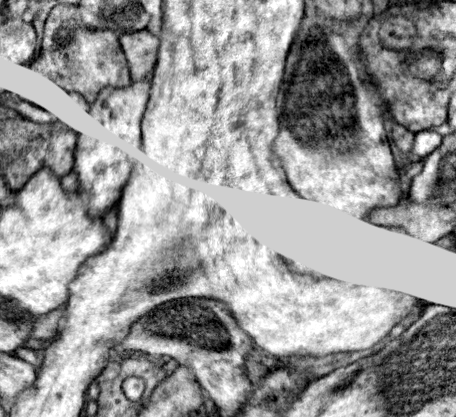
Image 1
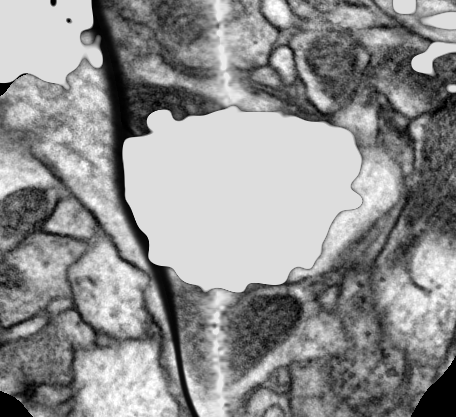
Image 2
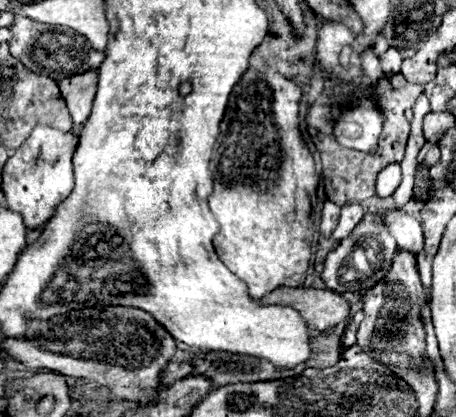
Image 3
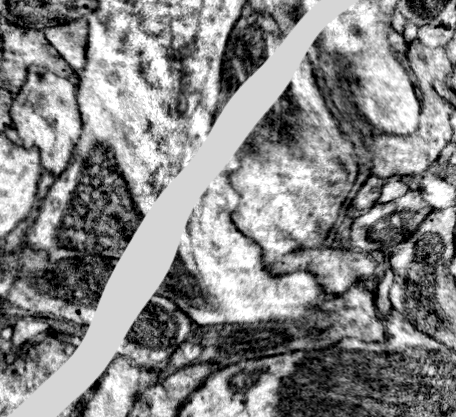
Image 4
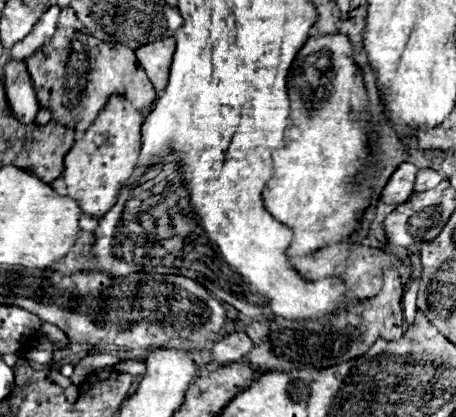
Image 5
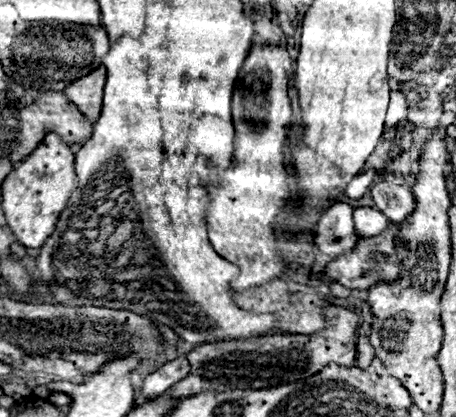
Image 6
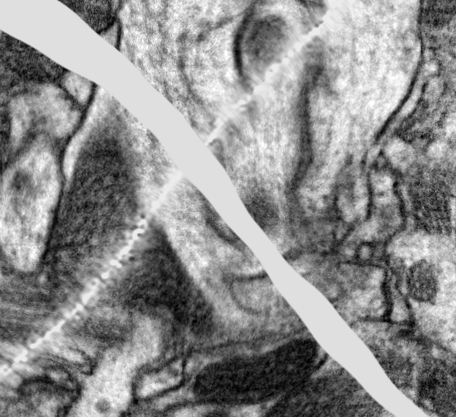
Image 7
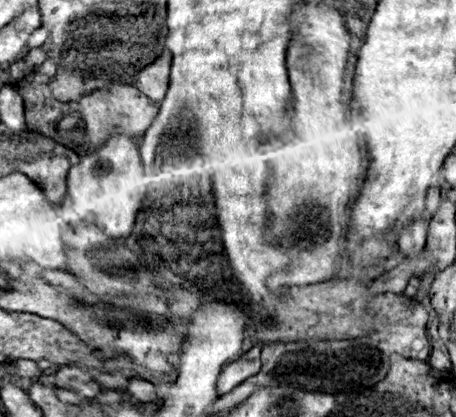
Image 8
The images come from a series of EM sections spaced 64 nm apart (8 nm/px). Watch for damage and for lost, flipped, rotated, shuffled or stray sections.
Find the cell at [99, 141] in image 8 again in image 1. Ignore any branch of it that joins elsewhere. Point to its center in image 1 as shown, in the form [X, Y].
[73, 56]

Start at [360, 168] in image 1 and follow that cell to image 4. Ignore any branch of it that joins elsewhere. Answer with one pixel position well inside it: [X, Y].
[296, 187]

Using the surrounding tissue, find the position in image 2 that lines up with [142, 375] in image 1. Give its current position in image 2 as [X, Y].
[271, 403]

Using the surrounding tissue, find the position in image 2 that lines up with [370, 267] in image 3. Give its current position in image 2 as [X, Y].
[344, 65]

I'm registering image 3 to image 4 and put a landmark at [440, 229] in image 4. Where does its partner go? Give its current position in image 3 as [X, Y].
[403, 268]

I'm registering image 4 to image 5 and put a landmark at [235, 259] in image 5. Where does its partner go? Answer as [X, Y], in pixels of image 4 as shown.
[207, 277]

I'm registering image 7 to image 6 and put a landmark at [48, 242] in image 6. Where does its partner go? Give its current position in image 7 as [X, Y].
[42, 262]

